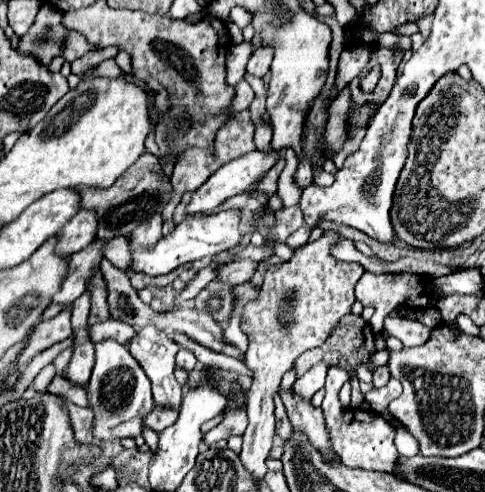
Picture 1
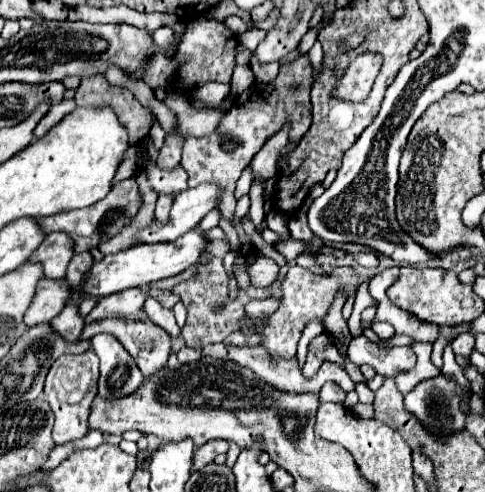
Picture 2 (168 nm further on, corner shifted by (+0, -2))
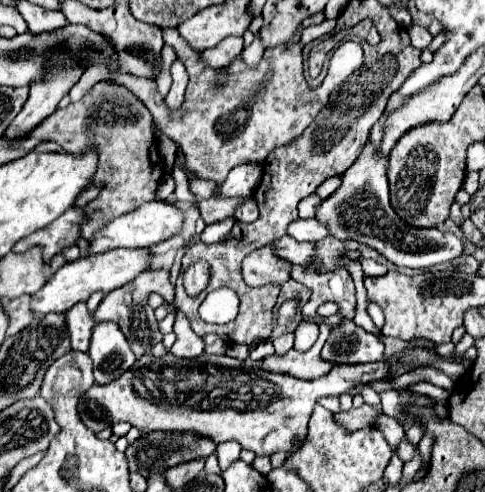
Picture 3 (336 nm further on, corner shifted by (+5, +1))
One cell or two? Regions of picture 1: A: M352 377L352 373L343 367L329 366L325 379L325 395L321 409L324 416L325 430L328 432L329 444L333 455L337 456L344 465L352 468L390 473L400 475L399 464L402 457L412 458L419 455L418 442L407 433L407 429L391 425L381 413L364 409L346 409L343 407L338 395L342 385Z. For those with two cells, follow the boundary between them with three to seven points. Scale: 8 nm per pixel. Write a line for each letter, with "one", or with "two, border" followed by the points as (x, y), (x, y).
A: two, border (397, 428), (394, 435), (394, 444), (402, 456)

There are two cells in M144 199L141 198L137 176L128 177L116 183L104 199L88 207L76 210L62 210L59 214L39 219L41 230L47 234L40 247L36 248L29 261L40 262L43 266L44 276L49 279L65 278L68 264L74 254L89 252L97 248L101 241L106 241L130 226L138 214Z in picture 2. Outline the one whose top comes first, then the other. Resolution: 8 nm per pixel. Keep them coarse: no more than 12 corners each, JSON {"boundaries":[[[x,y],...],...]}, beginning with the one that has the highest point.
{"boundaries":[[[137,176],[88,207],[39,219],[68,234],[75,254],[130,226],[144,199]],[[47,234],[29,261],[45,278],[65,278],[74,244],[68,234]]]}

